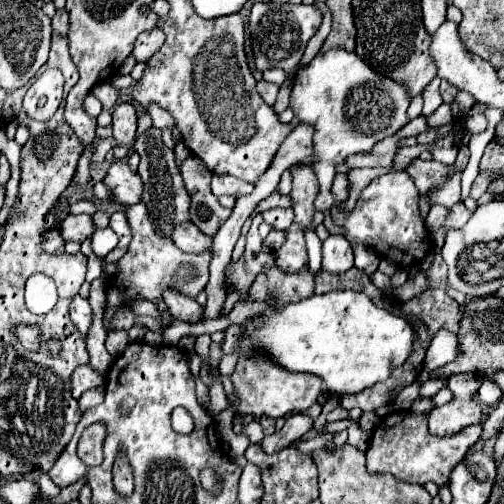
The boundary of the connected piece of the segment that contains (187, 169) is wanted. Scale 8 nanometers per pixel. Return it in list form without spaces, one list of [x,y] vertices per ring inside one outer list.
[[[187,156],[181,164],[181,176],[191,196],[191,222],[207,236],[215,236],[219,226],[231,216],[231,208],[223,208],[211,192],[211,170],[195,156]]]

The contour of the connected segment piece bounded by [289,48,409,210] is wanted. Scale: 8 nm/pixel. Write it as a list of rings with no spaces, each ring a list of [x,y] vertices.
[[[333,48],[325,54],[317,54],[295,76],[289,108],[299,120],[315,126],[313,156],[317,156],[317,160],[313,162],[313,170],[319,180],[315,210],[329,210],[335,202],[331,192],[335,164],[343,162],[349,154],[371,150],[375,142],[403,128],[407,124],[405,112],[409,98],[403,86],[383,78],[383,74],[375,74],[355,52]]]

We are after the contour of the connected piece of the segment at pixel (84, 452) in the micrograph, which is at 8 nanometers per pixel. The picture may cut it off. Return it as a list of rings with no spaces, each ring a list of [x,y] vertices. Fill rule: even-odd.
[[[91,424],[85,428],[81,440],[79,440],[79,458],[89,460],[87,464],[95,464],[91,460],[103,460],[103,440],[105,440],[105,426],[103,424]]]

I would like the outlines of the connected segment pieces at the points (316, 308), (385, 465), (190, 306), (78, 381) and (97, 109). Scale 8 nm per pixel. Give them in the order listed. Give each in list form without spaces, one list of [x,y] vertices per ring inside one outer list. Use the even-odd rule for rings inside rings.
[[[343,290],[343,292],[315,294],[311,298],[305,298],[303,302],[287,306],[279,314],[269,316],[265,326],[251,334],[251,340],[253,340],[255,348],[271,354],[283,368],[287,368],[291,372],[317,374],[323,378],[325,386],[331,392],[359,394],[365,388],[371,388],[373,384],[387,380],[391,376],[393,368],[399,368],[405,364],[405,360],[409,358],[409,354],[413,350],[415,330],[405,318],[395,316],[395,314],[375,306],[365,294]]]
[[[391,412],[379,426],[373,430],[369,448],[367,448],[367,468],[371,472],[389,472],[401,482],[409,484],[427,484],[435,482],[437,486],[447,484],[451,470],[457,466],[457,460],[477,442],[481,434],[481,424],[465,426],[453,436],[433,436],[427,432],[427,412]]]
[[[167,290],[165,304],[173,318],[197,324],[203,320],[203,308],[193,298],[183,298],[181,294],[175,294],[173,290]]]
[[[79,366],[79,370],[71,374],[71,386],[73,386],[73,398],[79,400],[79,396],[89,388],[103,388],[105,378],[91,366]]]
[[[89,92],[89,96],[85,96],[85,102],[83,102],[83,108],[87,114],[93,114],[93,118],[97,118],[101,114],[101,102],[95,98],[93,92]]]

